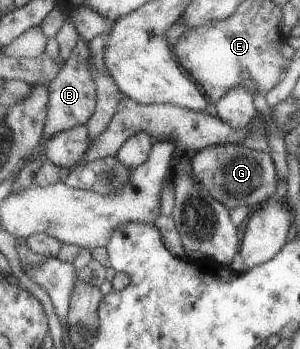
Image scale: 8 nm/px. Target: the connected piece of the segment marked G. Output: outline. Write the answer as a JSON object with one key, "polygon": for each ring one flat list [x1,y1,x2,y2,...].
{"polygon":[[219,144,200,149,197,153,192,153,190,158,194,183,198,183,198,187,228,210,239,205,254,209,266,202,276,191,276,171,266,152,253,151,236,144]]}

